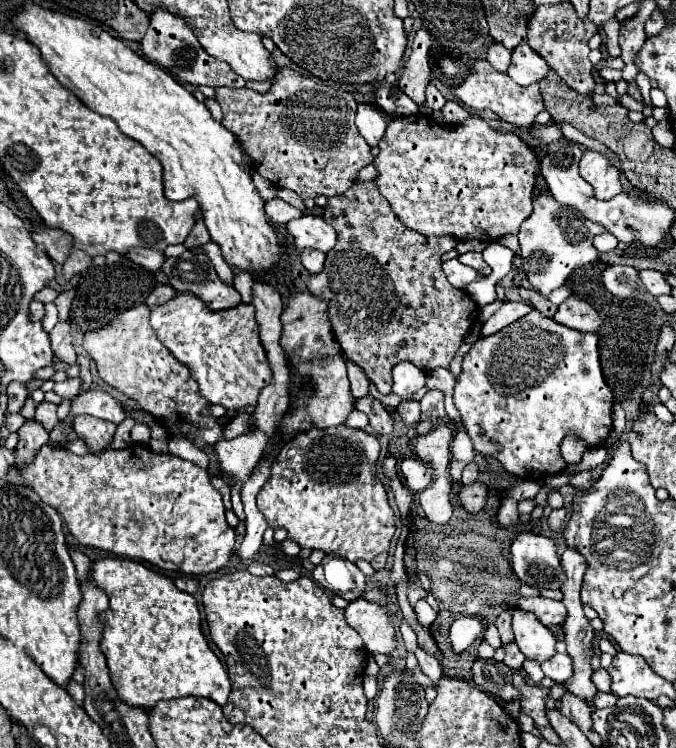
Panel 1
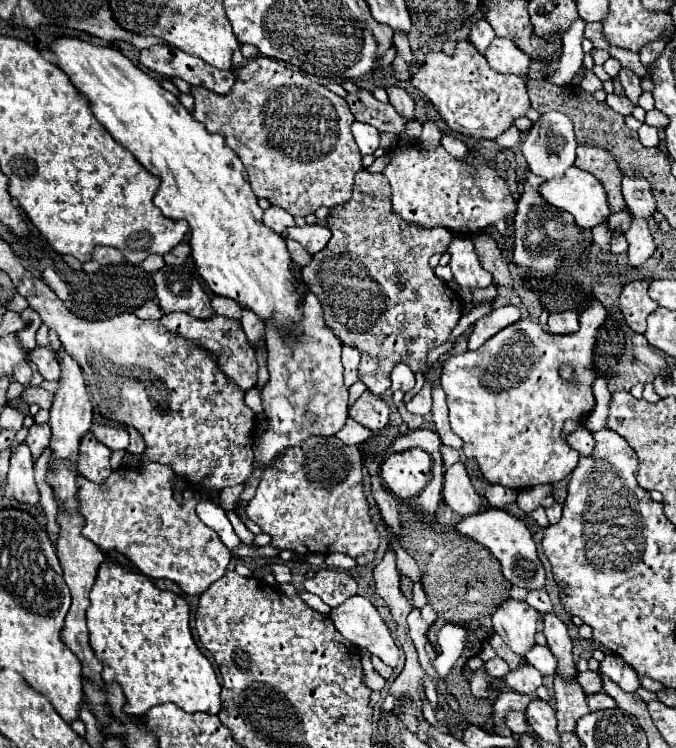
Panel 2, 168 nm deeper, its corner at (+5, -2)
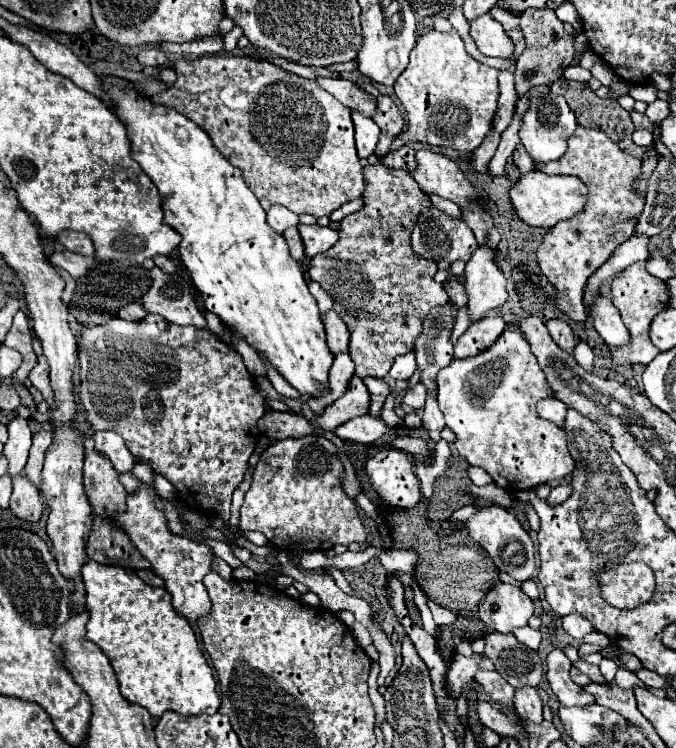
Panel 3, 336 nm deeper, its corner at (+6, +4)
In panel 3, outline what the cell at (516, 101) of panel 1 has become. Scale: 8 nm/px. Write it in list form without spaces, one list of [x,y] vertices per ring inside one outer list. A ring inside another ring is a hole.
[[[456,30],[422,34],[410,54],[410,66],[394,84],[396,98],[402,102],[408,116],[408,130],[412,142],[430,144],[438,150],[452,148],[458,152],[472,152],[482,144],[498,100],[498,70],[474,60],[462,46]]]

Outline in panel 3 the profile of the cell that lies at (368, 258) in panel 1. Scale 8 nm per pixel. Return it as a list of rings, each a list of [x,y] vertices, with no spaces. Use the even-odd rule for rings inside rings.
[[[382,164],[366,166],[366,192],[362,194],[366,206],[346,216],[340,222],[340,240],[330,248],[330,252],[324,252],[322,256],[314,256],[310,260],[310,278],[316,280],[334,300],[334,310],[346,320],[346,326],[350,330],[350,356],[356,364],[356,374],[360,378],[374,376],[384,378],[398,354],[406,354],[414,350],[414,336],[418,336],[418,328],[422,328],[422,316],[430,312],[434,306],[442,306],[448,300],[448,294],[442,284],[434,280],[436,274],[436,262],[422,260],[420,256],[414,256],[410,248],[410,234],[416,216],[430,208],[432,202],[420,186],[412,180],[410,172],[406,170],[392,170]]]

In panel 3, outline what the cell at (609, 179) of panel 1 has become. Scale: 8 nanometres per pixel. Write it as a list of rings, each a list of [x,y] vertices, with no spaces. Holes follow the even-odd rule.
[[[528,172],[510,188],[510,202],[516,216],[530,228],[552,228],[558,220],[566,220],[582,210],[582,204],[586,202],[586,188],[582,186],[582,180],[576,180],[576,176]]]

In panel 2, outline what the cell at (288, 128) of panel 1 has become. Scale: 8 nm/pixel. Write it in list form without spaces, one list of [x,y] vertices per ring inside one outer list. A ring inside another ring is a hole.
[[[257,56],[243,66],[243,78],[235,82],[229,94],[215,94],[207,88],[195,86],[191,94],[195,98],[193,116],[203,122],[209,132],[221,132],[225,136],[227,146],[239,154],[251,188],[259,198],[269,198],[271,204],[285,208],[293,216],[307,216],[319,206],[329,208],[351,198],[353,176],[363,168],[363,164],[351,134],[355,116],[351,114],[345,98],[317,82],[311,82],[305,74],[265,56]]]

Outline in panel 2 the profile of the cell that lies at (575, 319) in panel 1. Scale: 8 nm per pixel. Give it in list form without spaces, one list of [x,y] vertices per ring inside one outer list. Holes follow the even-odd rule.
[[[575,312],[551,314],[547,322],[547,330],[551,334],[573,334],[579,330],[579,314]]]

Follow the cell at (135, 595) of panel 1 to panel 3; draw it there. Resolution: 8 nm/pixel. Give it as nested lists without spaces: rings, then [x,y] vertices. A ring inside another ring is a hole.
[[[94,560],[82,566],[86,606],[90,612],[86,638],[110,660],[120,694],[144,706],[152,718],[166,710],[182,716],[214,714],[220,708],[216,680],[196,642],[190,624],[174,614],[172,598],[164,588],[144,584],[132,570],[104,566]]]

